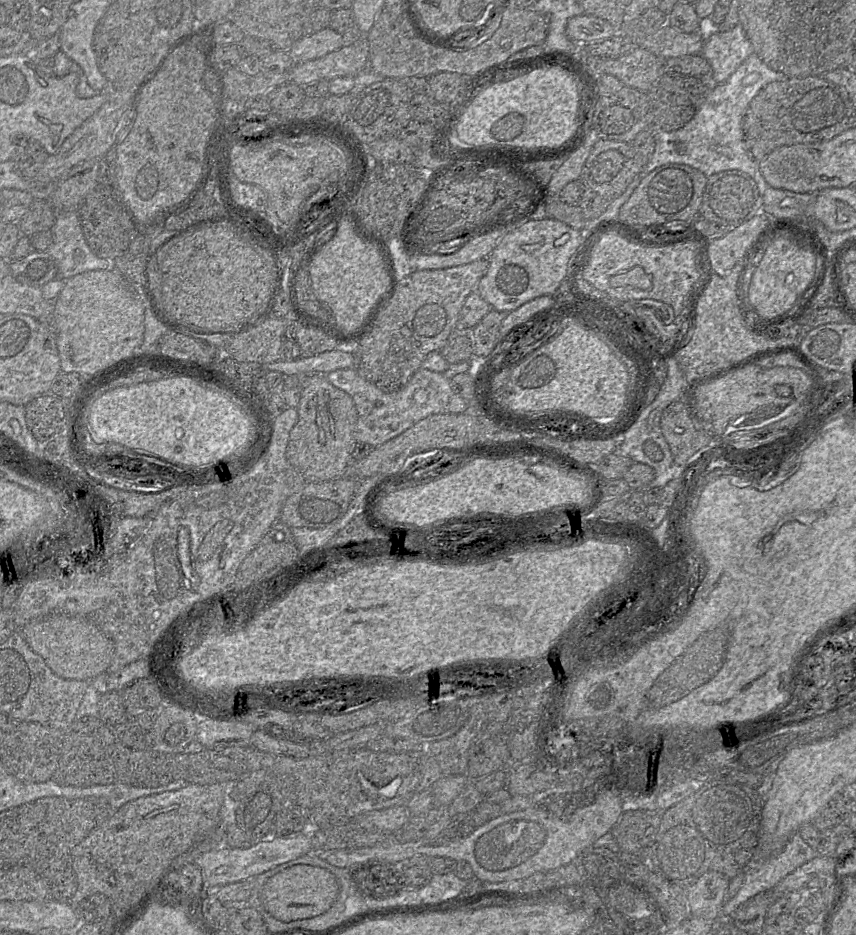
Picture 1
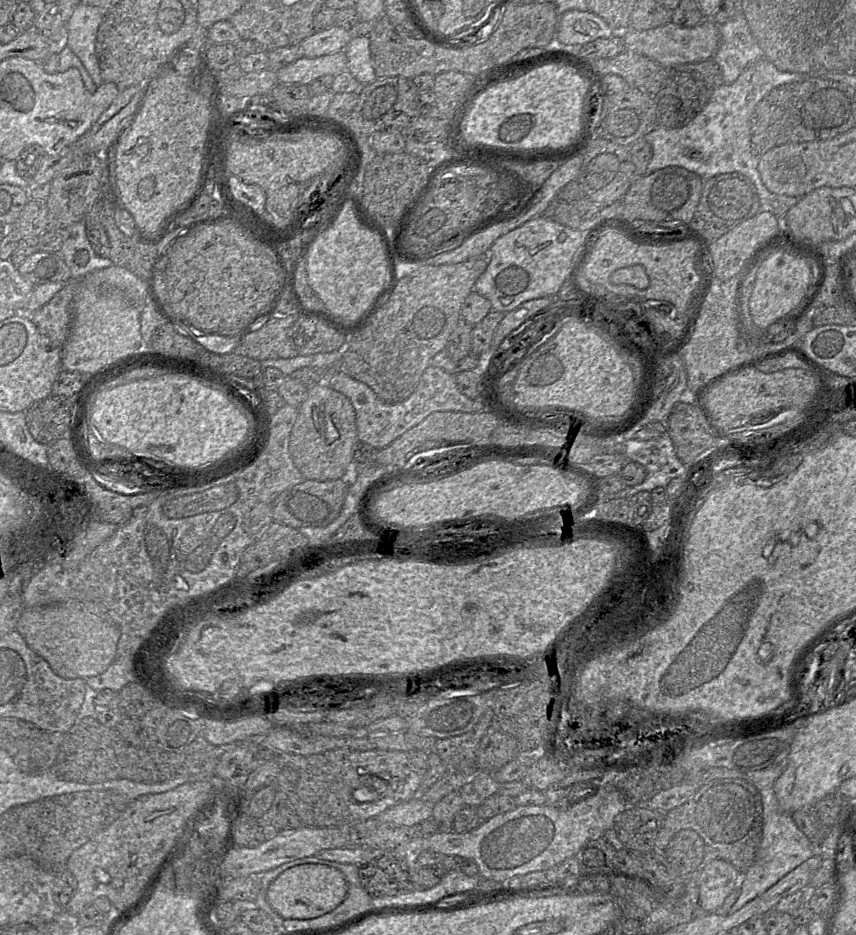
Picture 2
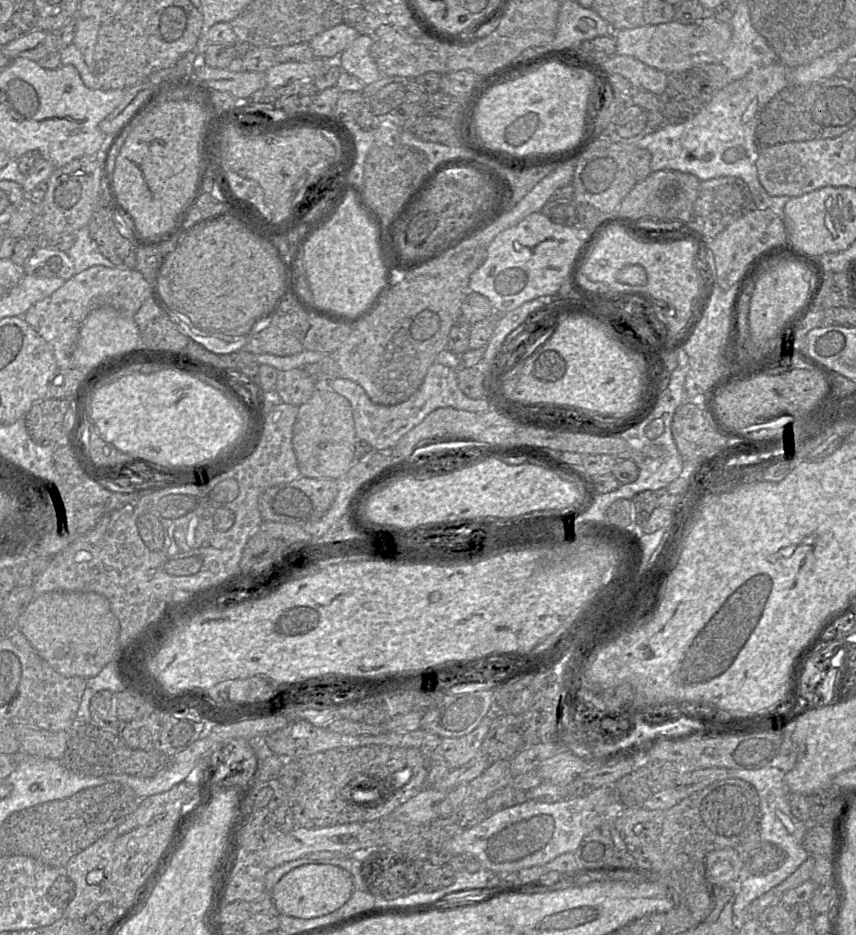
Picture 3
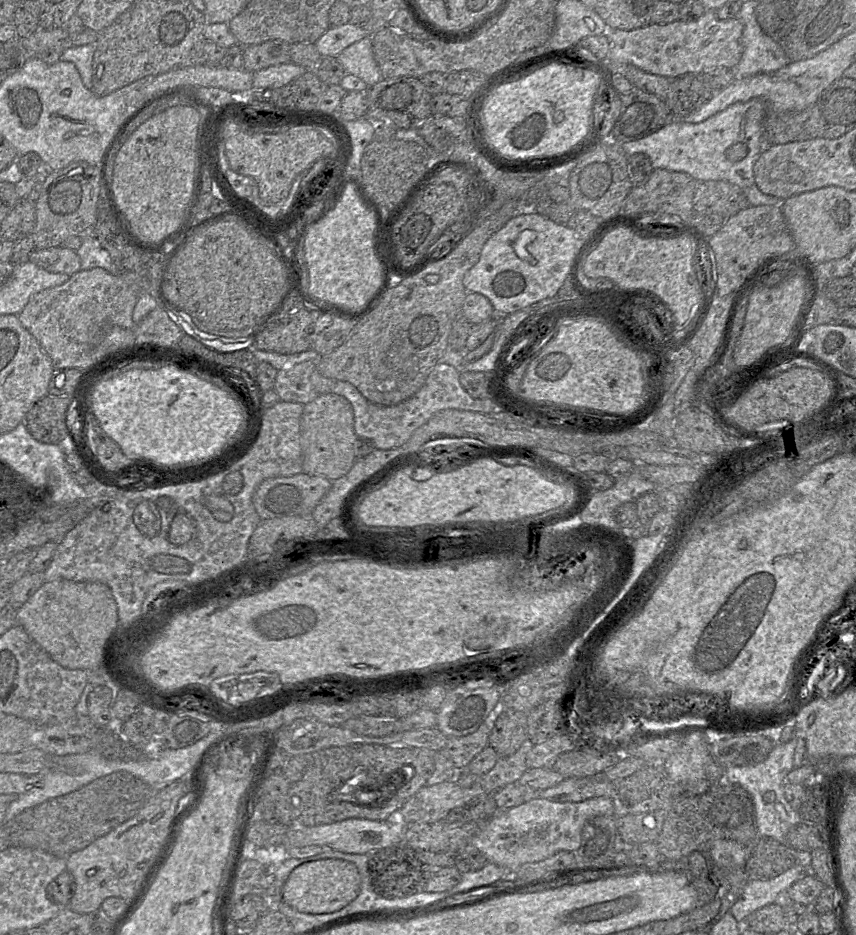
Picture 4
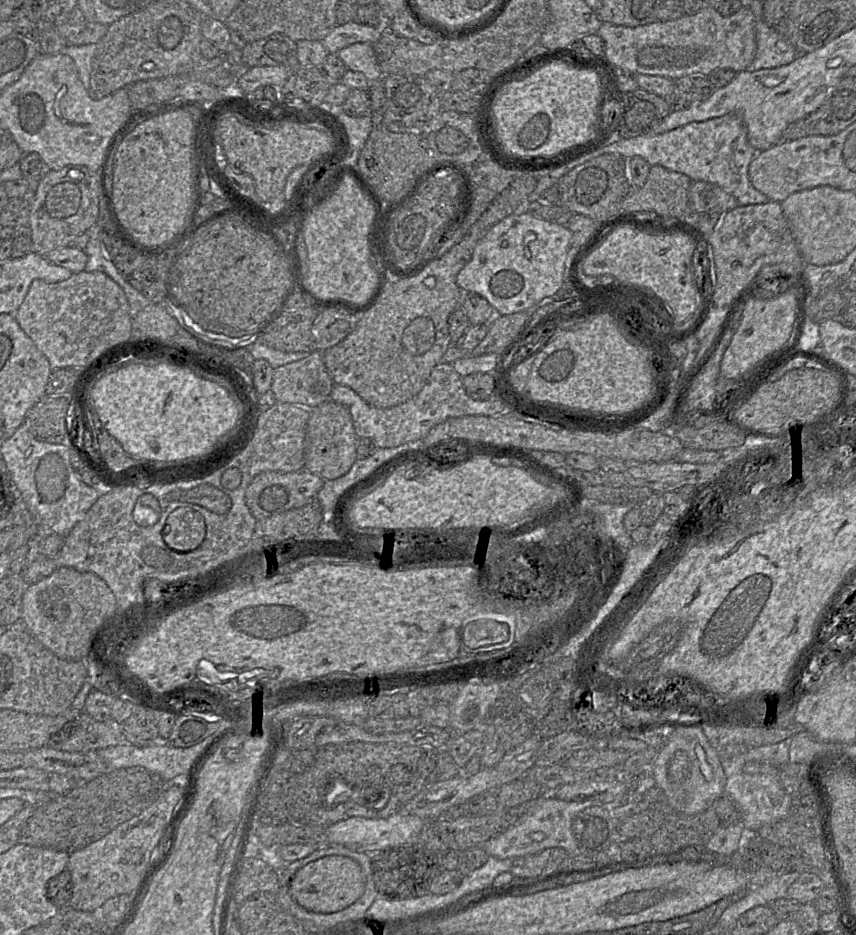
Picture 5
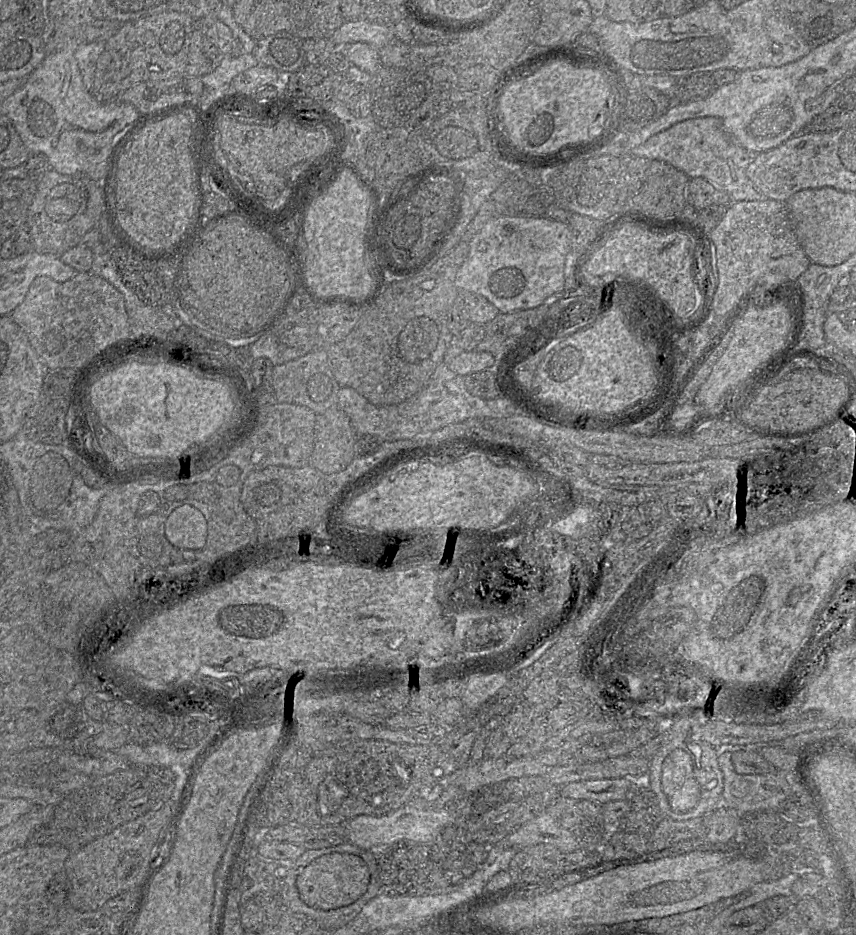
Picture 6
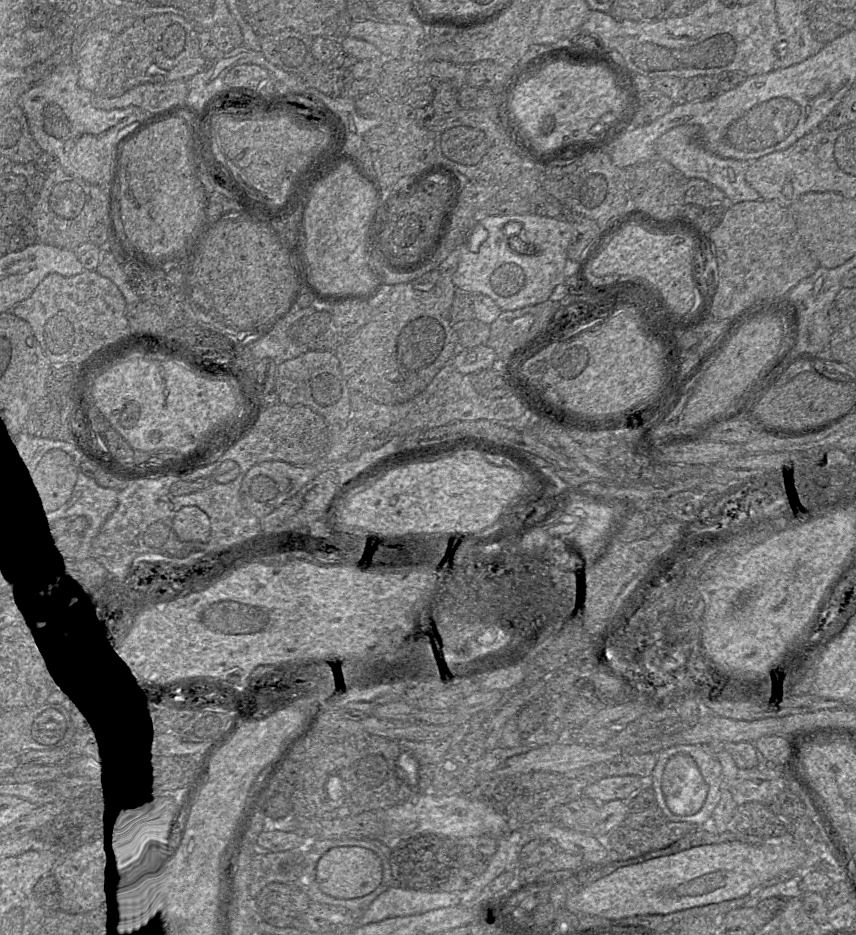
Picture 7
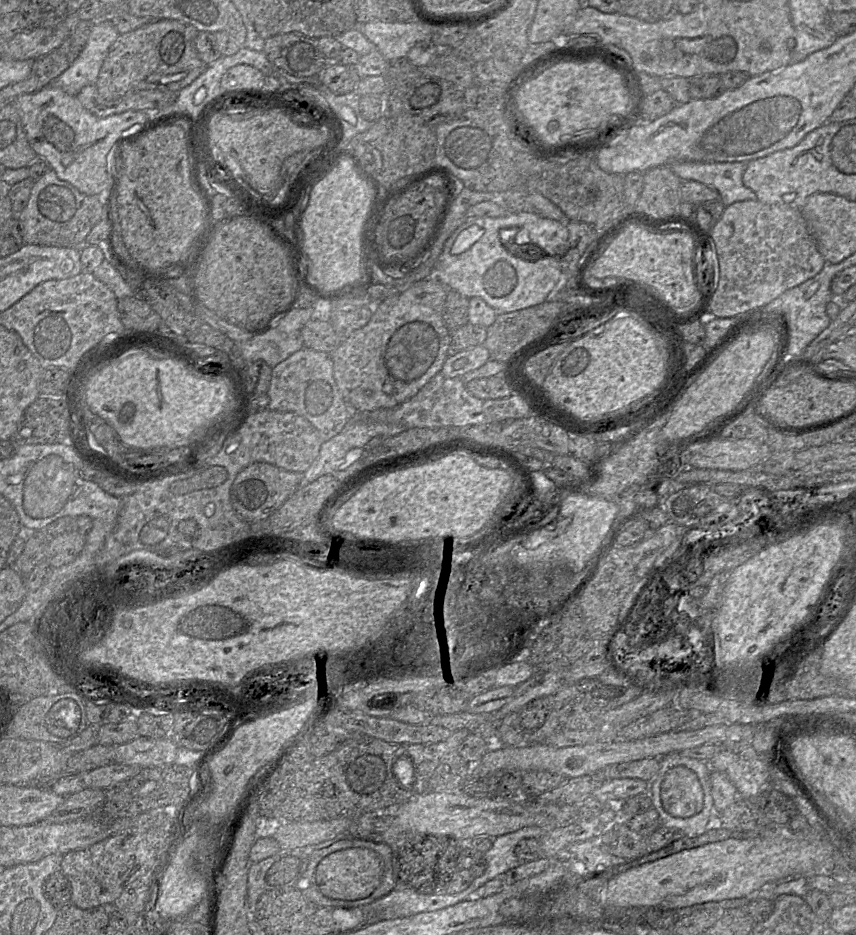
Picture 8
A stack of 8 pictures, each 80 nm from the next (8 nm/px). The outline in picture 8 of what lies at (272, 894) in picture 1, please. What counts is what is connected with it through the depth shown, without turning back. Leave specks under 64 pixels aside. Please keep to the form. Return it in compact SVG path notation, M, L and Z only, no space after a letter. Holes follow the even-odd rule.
M365 847L337 850L319 862L315 881L319 891L329 898L357 900L369 897L382 881L382 858L376 851Z

